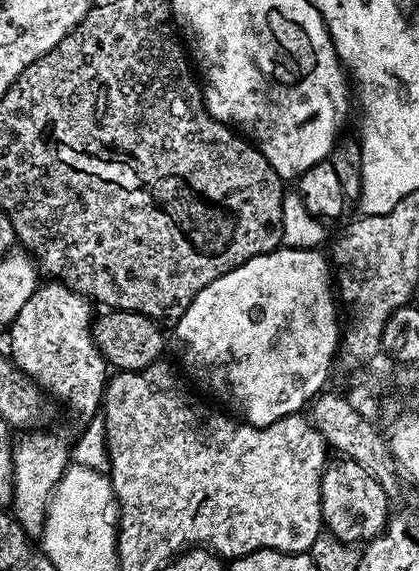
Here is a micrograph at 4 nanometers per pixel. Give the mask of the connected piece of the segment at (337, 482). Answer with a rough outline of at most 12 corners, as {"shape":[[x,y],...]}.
{"shape":[[359,464],[321,474],[321,520],[354,544],[376,538],[391,497]]}

